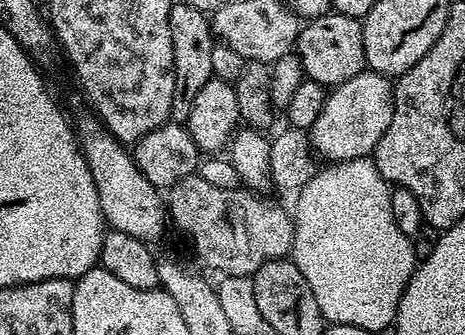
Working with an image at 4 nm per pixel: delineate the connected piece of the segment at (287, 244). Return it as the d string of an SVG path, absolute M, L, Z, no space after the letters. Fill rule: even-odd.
M192 175L185 177L172 186L165 204L169 210L170 220L179 229L187 232L195 253L211 269L216 269L219 275L247 276L257 272L267 261L277 261L286 258L291 251L295 222L292 214L287 213L275 201L270 201L267 195L256 195L246 187L226 189L223 185L214 185L207 177Z

